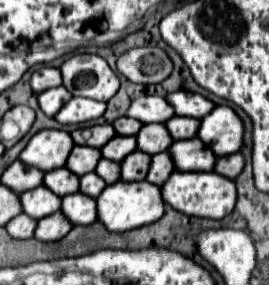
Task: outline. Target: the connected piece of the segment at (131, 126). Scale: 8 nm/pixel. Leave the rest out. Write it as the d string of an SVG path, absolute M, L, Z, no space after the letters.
M122 116L122 118L114 120L112 126L114 126L116 134L120 134L120 136L134 136L134 134L142 128L142 122L132 120L132 118L128 118L128 116Z

